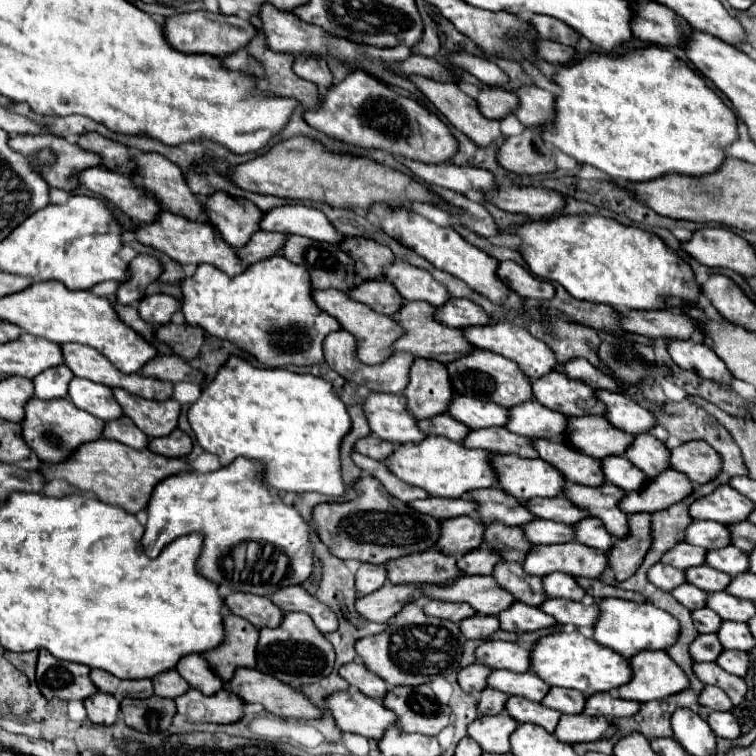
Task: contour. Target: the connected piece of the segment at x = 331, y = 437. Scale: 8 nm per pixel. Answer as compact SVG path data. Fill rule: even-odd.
M229 357L217 377L203 389L197 403L189 407L189 423L199 445L217 455L221 465L233 463L237 457L259 459L265 465L263 479L279 491L317 491L331 497L343 497L345 485L341 477L341 441L351 431L351 417L345 403L333 393L333 385L321 377L299 375L287 369L253 367L249 361Z

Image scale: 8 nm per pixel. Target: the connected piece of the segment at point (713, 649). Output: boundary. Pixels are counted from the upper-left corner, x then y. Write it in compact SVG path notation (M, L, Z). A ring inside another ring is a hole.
M715 633L699 635L691 643L691 657L695 661L717 661L721 653L723 653L723 645L719 643L719 637Z

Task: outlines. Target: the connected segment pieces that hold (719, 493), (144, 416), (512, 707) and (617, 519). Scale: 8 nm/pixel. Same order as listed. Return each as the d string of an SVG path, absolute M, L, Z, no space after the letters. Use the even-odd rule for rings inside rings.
M723 485L715 489L711 495L695 501L691 505L691 517L695 519L707 519L707 521L717 521L723 525L731 523L741 523L747 521L747 515L755 509L755 505L745 497L739 495L729 485Z
M113 389L113 395L123 407L123 413L133 419L149 437L167 437L177 427L181 405L175 399L149 401L123 389Z
M509 697L507 713L519 723L535 723L535 725L545 727L549 733L555 731L559 717L561 717L559 711L547 709L541 703L535 703L529 699L519 699L519 697Z
M569 483L563 495L571 499L575 505L591 511L591 515L599 517L615 539L621 539L627 533L627 515L619 511L619 499L627 495L623 489L613 487L611 483L603 487L587 487L587 485Z

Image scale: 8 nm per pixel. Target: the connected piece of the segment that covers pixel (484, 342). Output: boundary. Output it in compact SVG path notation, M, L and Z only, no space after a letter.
M493 323L493 325L487 325L487 327L467 327L463 333L475 347L493 351L497 355L503 355L503 357L515 361L525 371L525 375L529 375L531 379L539 379L539 375L547 375L547 373L555 371L555 367L557 367L555 353L549 349L549 345L535 339L523 327L517 327L517 325L511 325L511 323Z

